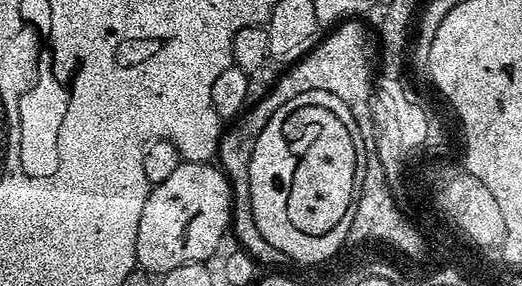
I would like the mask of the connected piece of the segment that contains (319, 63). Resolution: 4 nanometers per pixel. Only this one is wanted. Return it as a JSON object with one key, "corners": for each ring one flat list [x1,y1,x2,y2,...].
{"corners":[[352,18,328,31,312,47,310,52,303,53,283,72,275,85,256,104,250,105,239,113,222,129,217,153,218,167,223,169,224,176,231,183,231,222,230,231,235,232,239,239,238,247,250,254,260,265,284,263,285,257,281,250,274,248,257,230,257,222,253,218,251,209,251,195,249,194,249,162,253,158,253,146,257,146,257,138,265,126,269,126,269,118,289,102,289,98,297,98,297,94,309,94,313,90,321,90,325,94,333,94,333,98,345,102,349,106,349,114,357,122,361,130,361,138,365,142,365,178,361,182,361,198,355,201,355,232,375,232,375,236,395,236,395,240,411,240,411,252,419,252,419,240,403,228,400,215,404,211,394,200,394,191,386,180,386,172,382,168,382,159,378,156,377,138,374,136,374,118,370,114,373,85,377,79,377,48,373,43,373,32,358,19]]}

